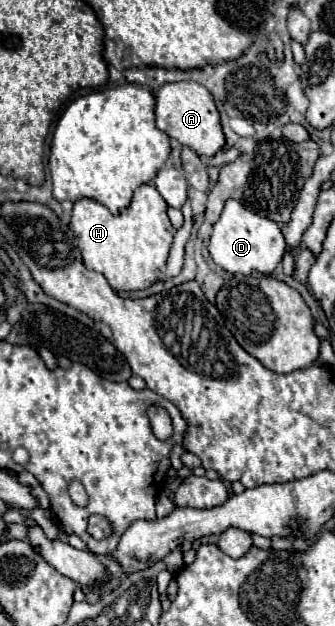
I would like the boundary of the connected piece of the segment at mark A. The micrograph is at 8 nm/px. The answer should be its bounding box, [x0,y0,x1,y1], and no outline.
[155,82,225,158]

